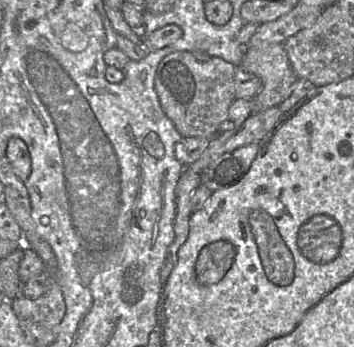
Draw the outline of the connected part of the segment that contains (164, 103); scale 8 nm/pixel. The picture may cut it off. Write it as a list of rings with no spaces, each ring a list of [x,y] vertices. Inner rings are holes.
[[[175,51],[159,62],[155,88],[161,107],[182,137],[212,138],[220,133],[234,96],[236,66],[216,56],[200,61],[193,52]]]

